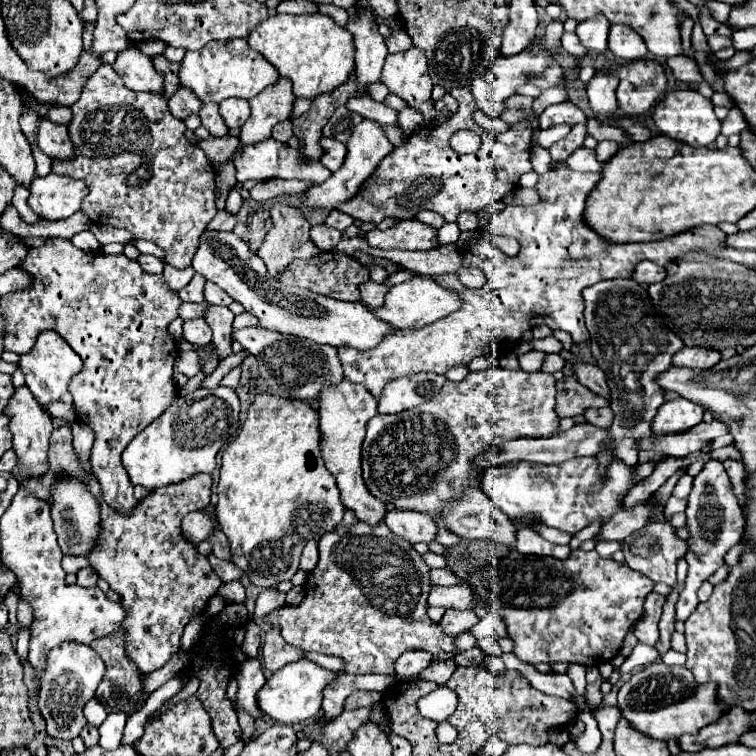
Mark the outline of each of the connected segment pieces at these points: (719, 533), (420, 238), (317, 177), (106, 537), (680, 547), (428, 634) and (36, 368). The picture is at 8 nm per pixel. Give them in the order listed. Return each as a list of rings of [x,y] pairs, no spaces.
[[[709,459],[703,467],[703,471],[695,477],[693,491],[689,495],[689,505],[687,505],[687,529],[691,533],[689,539],[689,555],[685,557],[689,563],[689,575],[685,581],[685,589],[679,595],[677,601],[677,621],[687,621],[687,617],[697,609],[699,599],[697,599],[697,589],[701,587],[703,581],[711,573],[715,573],[723,565],[723,555],[739,543],[743,535],[743,525],[745,517],[743,511],[737,505],[737,499],[731,489],[731,481],[723,469],[723,463],[717,459]]]
[[[399,221],[395,227],[379,231],[371,229],[367,233],[367,243],[381,249],[409,249],[409,251],[427,251],[437,247],[437,229],[417,221]]]
[[[267,139],[265,143],[257,143],[253,147],[243,147],[239,153],[237,153],[237,159],[235,159],[235,167],[237,167],[237,181],[243,183],[243,181],[249,181],[249,179],[255,179],[255,181],[267,181],[267,179],[303,179],[303,181],[313,181],[315,185],[323,183],[325,179],[329,179],[329,171],[325,167],[321,167],[321,163],[317,161],[309,161],[301,155],[301,149],[293,149],[289,145],[283,145],[283,143],[277,143],[275,139]]]
[[[61,427],[55,429],[51,435],[51,449],[49,449],[49,475],[45,475],[45,487],[37,487],[37,483],[23,483],[27,485],[33,495],[41,497],[41,499],[49,499],[49,487],[51,487],[51,479],[55,479],[55,475],[59,471],[67,471],[71,475],[81,477],[89,489],[93,489],[93,493],[97,495],[97,499],[101,501],[101,541],[95,547],[93,553],[89,553],[89,561],[93,565],[93,569],[97,571],[97,575],[101,579],[105,579],[109,583],[109,587],[121,595],[121,599],[125,601],[123,607],[127,609],[127,617],[121,623],[121,629],[125,631],[125,653],[129,659],[133,659],[133,663],[137,665],[137,669],[147,675],[155,669],[161,669],[175,651],[179,651],[181,647],[181,635],[185,625],[191,621],[191,617],[195,615],[203,615],[207,601],[217,595],[219,587],[223,585],[223,581],[213,573],[207,557],[197,553],[195,543],[191,543],[187,537],[183,537],[181,533],[181,519],[197,509],[205,509],[211,501],[211,475],[195,475],[193,479],[187,479],[185,483],[177,483],[173,487],[161,487],[157,491],[151,491],[147,499],[143,499],[137,507],[137,511],[133,511],[133,515],[125,517],[125,515],[117,515],[117,511],[113,511],[111,507],[105,507],[103,499],[101,499],[101,487],[97,483],[95,477],[87,475],[77,461],[77,455],[73,451],[71,445],[71,429],[69,427]]]
[[[657,521],[655,525],[647,525],[641,531],[635,531],[633,535],[629,535],[623,541],[623,549],[621,551],[625,555],[625,563],[633,571],[643,573],[643,575],[647,575],[649,579],[653,579],[657,583],[665,583],[669,587],[675,587],[677,585],[677,579],[675,579],[677,561],[685,557],[685,553],[687,553],[687,541],[679,539],[675,535],[675,529],[667,521]]]
[[[345,511],[339,527],[319,539],[319,563],[307,575],[307,597],[303,603],[271,611],[267,615],[267,623],[279,625],[283,639],[297,649],[341,657],[345,669],[351,673],[393,675],[397,657],[411,649],[423,649],[433,655],[457,655],[455,637],[443,633],[439,623],[433,623],[425,613],[429,589],[429,567],[405,539],[393,535],[385,523],[381,527],[365,527],[365,523],[357,523],[357,519]]]
[[[41,331],[35,347],[19,357],[19,369],[25,375],[25,383],[29,391],[45,409],[51,401],[59,401],[59,397],[67,391],[69,379],[75,375],[75,371],[81,369],[81,359],[55,331]]]

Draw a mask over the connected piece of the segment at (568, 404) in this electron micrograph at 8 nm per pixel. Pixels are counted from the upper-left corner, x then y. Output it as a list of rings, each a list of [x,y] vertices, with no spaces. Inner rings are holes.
[[[569,375],[561,381],[557,381],[557,405],[555,413],[559,419],[563,417],[577,417],[583,415],[589,407],[607,407],[609,401],[601,399],[599,395],[593,395],[587,387],[581,387],[575,375]]]

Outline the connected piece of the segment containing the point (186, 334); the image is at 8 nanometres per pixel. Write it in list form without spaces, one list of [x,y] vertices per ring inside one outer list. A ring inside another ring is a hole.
[[[203,319],[185,321],[185,325],[183,325],[183,339],[187,339],[189,343],[197,343],[197,345],[209,345],[211,343],[209,325]]]

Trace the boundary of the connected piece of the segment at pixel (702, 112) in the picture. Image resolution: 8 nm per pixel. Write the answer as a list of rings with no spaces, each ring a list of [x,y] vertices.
[[[691,89],[669,91],[657,103],[657,107],[653,111],[653,121],[663,135],[669,135],[691,147],[709,147],[715,143],[717,135],[721,133],[721,121],[713,113],[713,103],[709,99],[705,99],[701,93],[691,91]]]

